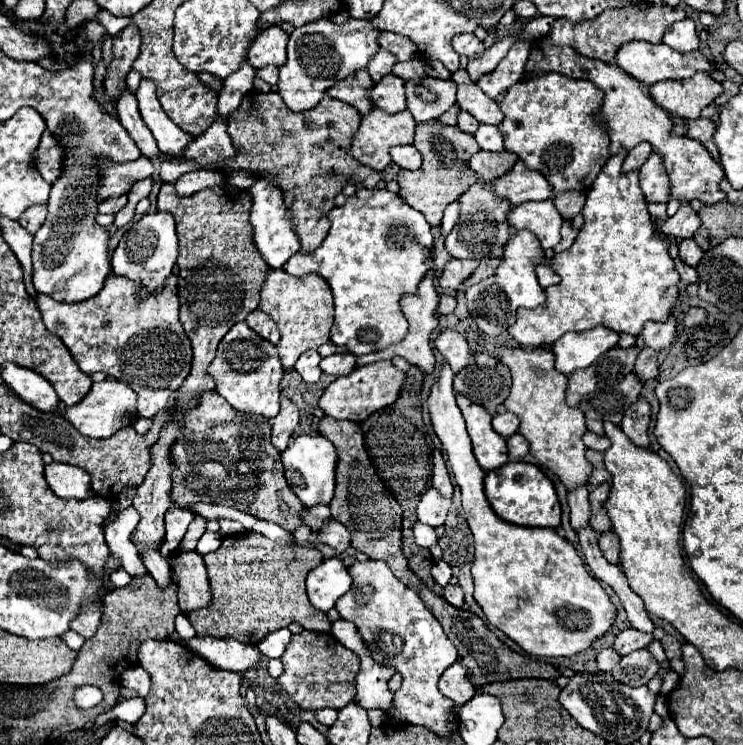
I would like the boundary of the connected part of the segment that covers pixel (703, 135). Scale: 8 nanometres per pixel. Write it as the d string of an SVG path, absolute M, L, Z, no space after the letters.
M696 119L696 121L686 121L686 123L688 123L688 137L700 141L710 151L710 155L718 161L720 153L718 153L714 139L712 139L714 131L716 131L716 123L708 121L708 119Z

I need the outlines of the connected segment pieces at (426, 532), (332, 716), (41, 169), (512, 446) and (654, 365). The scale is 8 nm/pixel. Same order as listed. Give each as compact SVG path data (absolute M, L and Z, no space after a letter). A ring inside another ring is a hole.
M416 523L414 525L414 541L420 545L420 547L432 547L434 543L438 543L438 535L436 531L430 527L430 525L424 525L424 523Z
M318 709L318 711L314 713L314 717L316 717L322 725L332 727L332 725L336 723L336 719L338 719L338 711L336 711L336 709Z
M44 131L38 147L38 159L36 159L36 171L44 177L44 181L54 183L58 175L62 173L64 163L64 149L60 143L56 143L54 135L50 131Z
M516 433L516 435L508 437L506 441L508 441L508 453L510 453L510 457L514 457L514 461L522 459L522 457L528 453L530 443L528 443L520 433Z
M642 349L640 351L640 355L636 359L634 375L638 375L640 383L646 383L648 379L658 377L658 355L654 349Z

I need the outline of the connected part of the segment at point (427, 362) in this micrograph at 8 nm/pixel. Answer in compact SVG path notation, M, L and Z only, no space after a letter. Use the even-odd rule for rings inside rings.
M428 273L428 275L422 279L422 283L420 283L418 293L416 293L416 295L406 295L406 297L402 297L402 301L400 301L402 313L404 313L404 317L406 317L408 323L410 323L410 329L408 329L404 341L402 341L402 343L396 343L396 345L390 345L390 347L386 347L386 349L380 351L380 353L370 353L370 355L358 357L358 365L366 365L366 363L372 363L372 361L378 361L378 359L392 359L394 355L400 355L400 357L404 357L410 365L420 367L424 373L432 373L436 361L434 361L434 353L432 353L432 347L430 347L430 335L432 335L432 331L438 327L438 317L436 317L438 299L440 299L440 295L438 295L436 289L434 289L434 273Z

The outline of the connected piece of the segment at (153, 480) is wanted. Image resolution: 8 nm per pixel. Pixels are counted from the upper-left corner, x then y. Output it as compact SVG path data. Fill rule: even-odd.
M182 419L178 421L170 421L162 433L160 433L160 441L152 447L152 467L144 479L144 483L136 489L136 495L132 499L132 507L140 513L140 523L134 529L134 533L130 535L130 541L136 545L138 555L142 555L146 549L160 549L162 541L164 541L164 515L166 511L172 507L170 503L170 489L172 489L172 481L170 481L170 473L172 473L172 463L170 463L170 447L176 441L176 437L182 433Z

